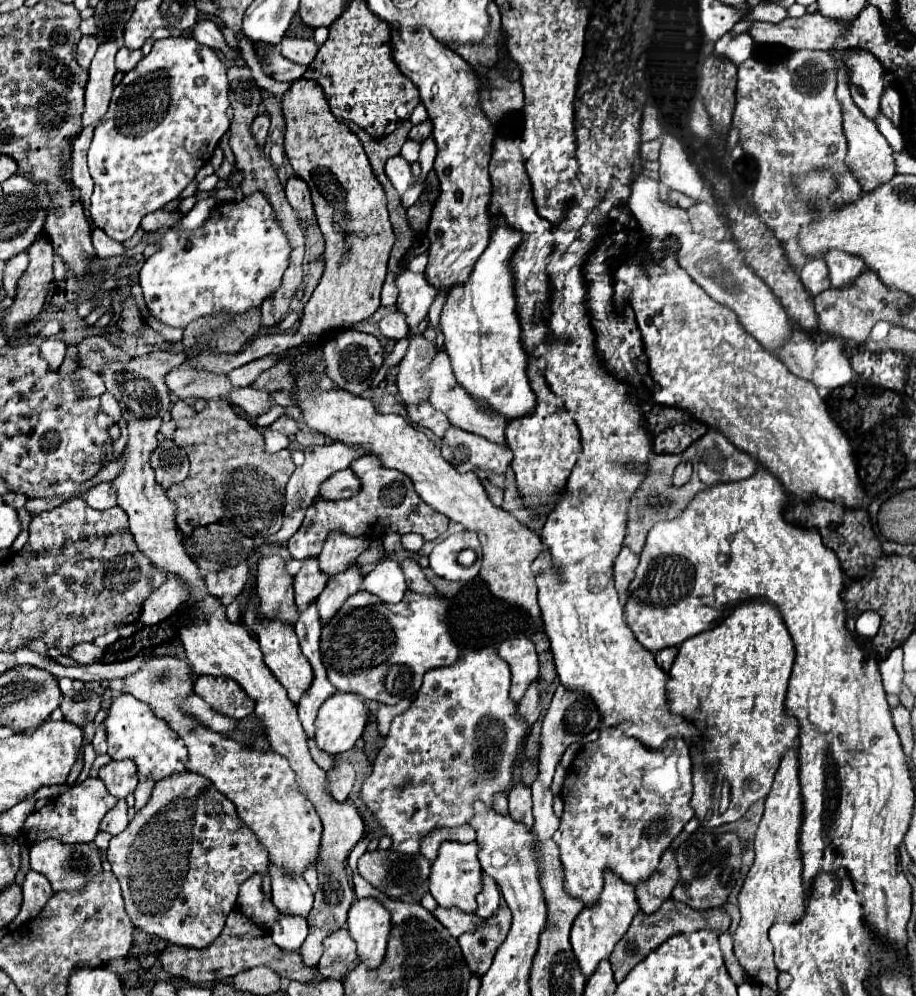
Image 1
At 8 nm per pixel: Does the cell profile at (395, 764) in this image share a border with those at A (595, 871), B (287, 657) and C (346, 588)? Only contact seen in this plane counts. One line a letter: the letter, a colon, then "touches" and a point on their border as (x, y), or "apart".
A: apart
B: apart
C: apart

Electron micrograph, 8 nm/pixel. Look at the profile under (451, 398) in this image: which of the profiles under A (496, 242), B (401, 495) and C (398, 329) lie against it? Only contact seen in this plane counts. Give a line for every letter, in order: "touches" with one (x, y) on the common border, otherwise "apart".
A: touches (458, 385)
B: apart
C: apart

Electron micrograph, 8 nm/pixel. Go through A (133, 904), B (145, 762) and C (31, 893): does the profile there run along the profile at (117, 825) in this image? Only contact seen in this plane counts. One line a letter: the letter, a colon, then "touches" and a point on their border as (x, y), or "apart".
A: touches (122, 830)
B: apart
C: apart

